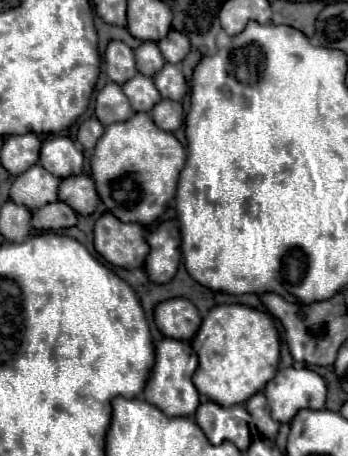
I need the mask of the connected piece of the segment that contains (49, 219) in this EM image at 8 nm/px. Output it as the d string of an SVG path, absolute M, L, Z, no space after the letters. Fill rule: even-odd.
M60 200L32 212L32 226L36 230L62 230L76 226L76 220L78 220L76 212L70 210L70 206L66 206Z

